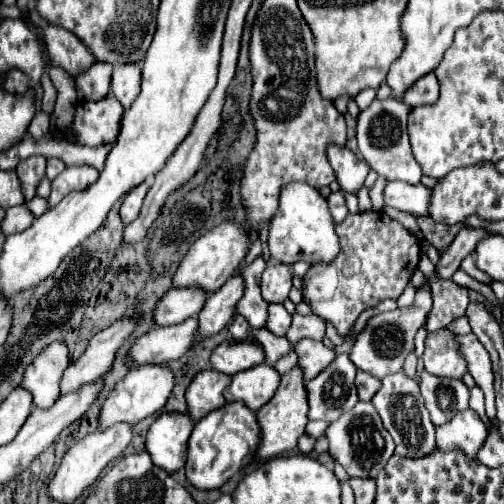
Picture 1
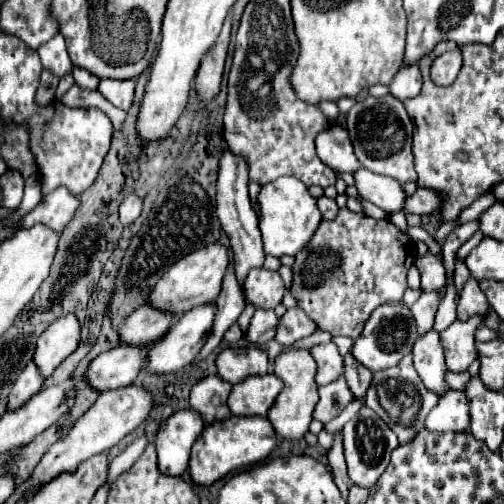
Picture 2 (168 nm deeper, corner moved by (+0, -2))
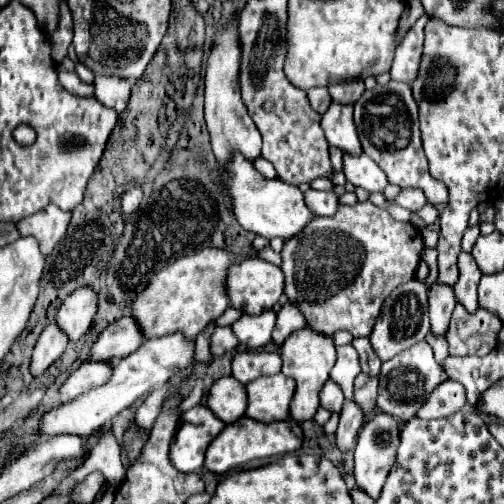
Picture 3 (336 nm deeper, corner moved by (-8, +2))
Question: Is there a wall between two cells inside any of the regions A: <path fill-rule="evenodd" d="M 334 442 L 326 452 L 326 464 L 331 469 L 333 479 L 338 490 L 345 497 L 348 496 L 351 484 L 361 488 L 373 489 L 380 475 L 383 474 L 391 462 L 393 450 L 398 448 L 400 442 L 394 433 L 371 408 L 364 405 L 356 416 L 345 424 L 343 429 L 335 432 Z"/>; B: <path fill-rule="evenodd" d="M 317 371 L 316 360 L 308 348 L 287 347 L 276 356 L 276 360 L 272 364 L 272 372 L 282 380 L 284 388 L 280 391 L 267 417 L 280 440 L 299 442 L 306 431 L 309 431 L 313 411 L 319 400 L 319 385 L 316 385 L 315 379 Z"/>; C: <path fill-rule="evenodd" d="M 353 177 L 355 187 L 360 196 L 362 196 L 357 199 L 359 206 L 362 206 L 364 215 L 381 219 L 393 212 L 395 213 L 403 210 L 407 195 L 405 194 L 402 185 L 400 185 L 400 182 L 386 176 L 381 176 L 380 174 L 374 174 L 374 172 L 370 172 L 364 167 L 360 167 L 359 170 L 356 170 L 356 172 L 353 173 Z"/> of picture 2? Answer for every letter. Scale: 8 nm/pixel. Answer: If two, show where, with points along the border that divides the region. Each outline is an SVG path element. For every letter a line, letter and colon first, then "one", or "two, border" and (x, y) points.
A: two, border (342, 429), (346, 474), (351, 483)
B: one
C: two, border (361, 198), (378, 205), (387, 214)

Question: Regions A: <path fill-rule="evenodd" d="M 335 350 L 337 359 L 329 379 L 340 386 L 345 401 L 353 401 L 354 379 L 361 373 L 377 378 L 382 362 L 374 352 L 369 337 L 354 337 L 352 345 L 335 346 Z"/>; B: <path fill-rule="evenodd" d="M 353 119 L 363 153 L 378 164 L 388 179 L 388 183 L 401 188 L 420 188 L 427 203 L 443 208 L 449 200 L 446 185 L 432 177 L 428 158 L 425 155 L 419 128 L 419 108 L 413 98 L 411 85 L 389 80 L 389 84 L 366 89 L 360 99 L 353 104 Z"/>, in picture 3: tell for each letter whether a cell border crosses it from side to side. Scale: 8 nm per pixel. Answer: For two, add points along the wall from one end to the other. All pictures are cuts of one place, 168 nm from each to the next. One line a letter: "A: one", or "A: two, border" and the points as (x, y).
A: two, border (352, 345), (358, 356), (361, 372)
B: one

